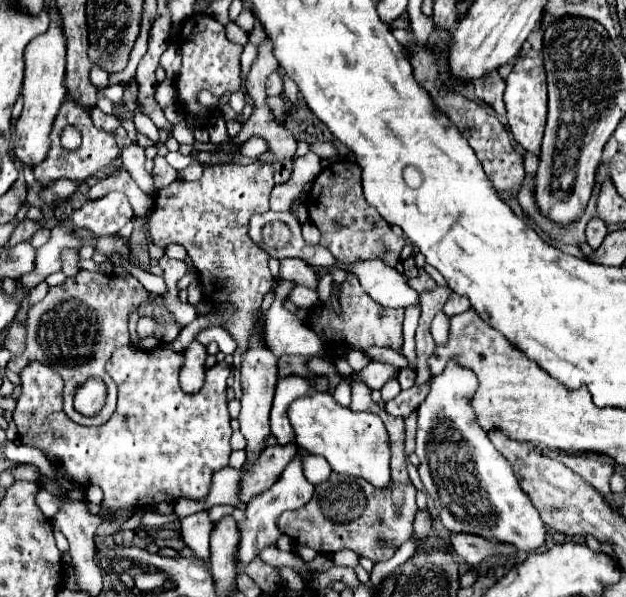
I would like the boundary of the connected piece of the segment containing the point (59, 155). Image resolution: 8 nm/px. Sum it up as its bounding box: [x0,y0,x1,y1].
[34,101,120,185]

